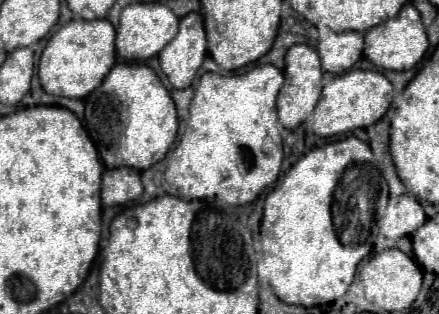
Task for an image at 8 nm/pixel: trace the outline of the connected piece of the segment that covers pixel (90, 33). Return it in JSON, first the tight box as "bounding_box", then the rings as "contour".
{"bounding_box":[38,16,116,98],"contour":[[[80,16],[68,20],[44,46],[40,64],[38,64],[38,76],[42,82],[42,88],[50,94],[58,96],[76,96],[82,98],[88,92],[92,92],[110,72],[114,58],[116,58],[116,46],[114,46],[116,30],[110,20],[80,20]]]}

